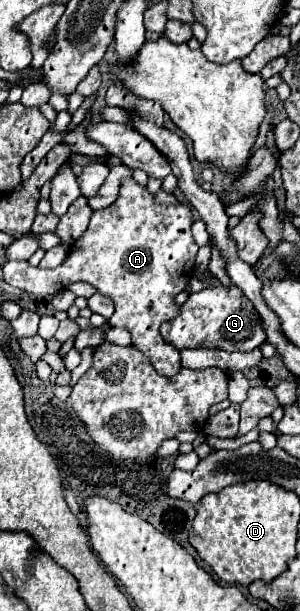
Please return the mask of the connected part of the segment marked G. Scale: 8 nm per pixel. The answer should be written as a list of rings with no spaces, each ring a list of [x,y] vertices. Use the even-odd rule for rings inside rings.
[[[222,284],[192,292],[180,306],[180,314],[160,326],[160,334],[164,342],[172,344],[176,350],[220,348],[226,352],[252,352],[266,340],[264,328],[260,326],[260,318],[256,318],[256,308],[252,302],[244,298],[244,292],[240,288],[226,288]]]

